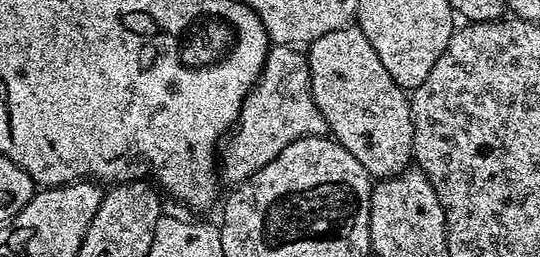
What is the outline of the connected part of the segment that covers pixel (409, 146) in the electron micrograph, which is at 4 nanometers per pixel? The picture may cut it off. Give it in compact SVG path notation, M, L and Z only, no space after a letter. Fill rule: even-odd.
M358 25L333 29L333 33L325 33L317 37L306 48L307 64L309 65L309 77L311 78L311 92L313 101L327 122L327 130L339 143L376 180L388 179L401 174L412 166L415 146L413 145L413 117L411 116L411 101L408 92L399 87L393 77L381 65L373 45L369 45L365 33L361 33Z

